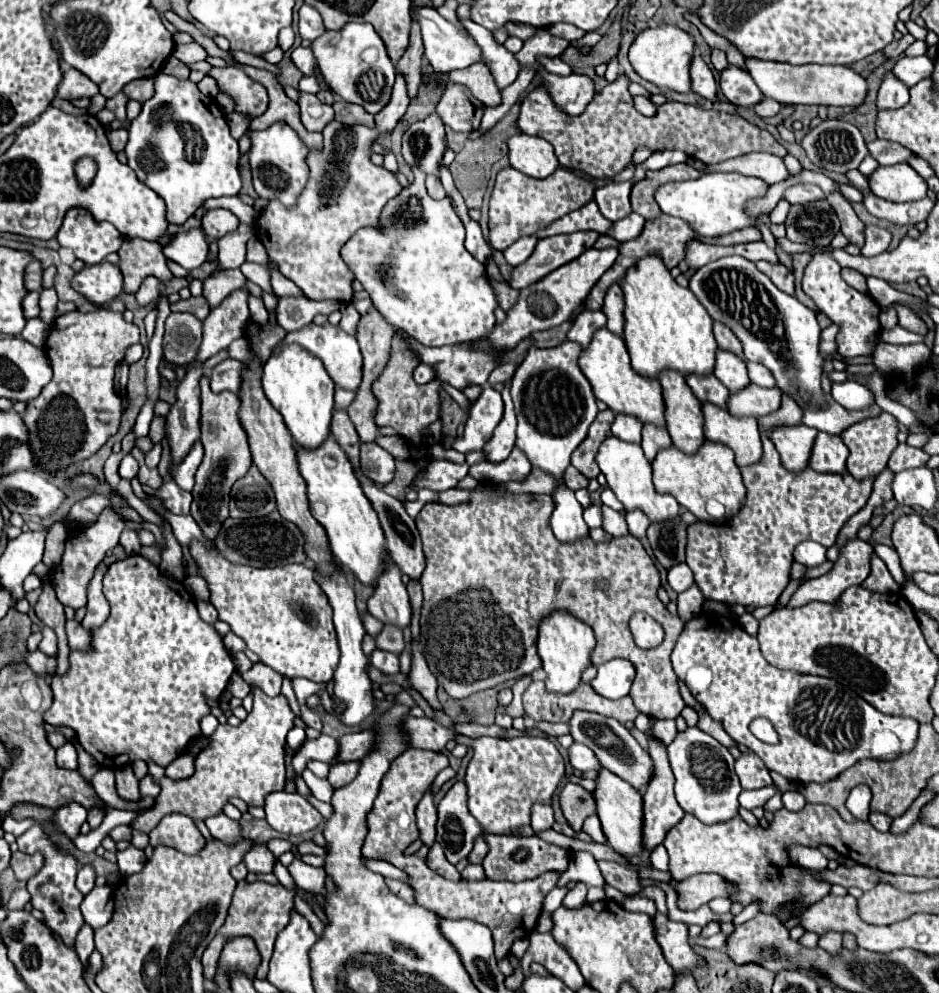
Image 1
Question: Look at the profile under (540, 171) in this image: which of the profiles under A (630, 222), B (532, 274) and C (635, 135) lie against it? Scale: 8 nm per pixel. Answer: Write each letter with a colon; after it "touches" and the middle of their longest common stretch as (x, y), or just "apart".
A: apart
B: apart
C: touches (547, 141)

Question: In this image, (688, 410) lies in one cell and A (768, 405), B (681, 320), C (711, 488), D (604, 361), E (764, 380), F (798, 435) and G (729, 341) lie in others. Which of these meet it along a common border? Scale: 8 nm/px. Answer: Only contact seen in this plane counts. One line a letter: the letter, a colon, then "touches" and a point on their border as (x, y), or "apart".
A: apart
B: touches (670, 370)
C: touches (688, 453)
D: touches (663, 401)
E: apart
F: apart
G: apart

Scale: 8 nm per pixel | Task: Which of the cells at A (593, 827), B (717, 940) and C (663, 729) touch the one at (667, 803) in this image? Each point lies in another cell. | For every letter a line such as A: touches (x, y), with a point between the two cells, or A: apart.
A: apart
B: apart
C: touches (657, 739)

